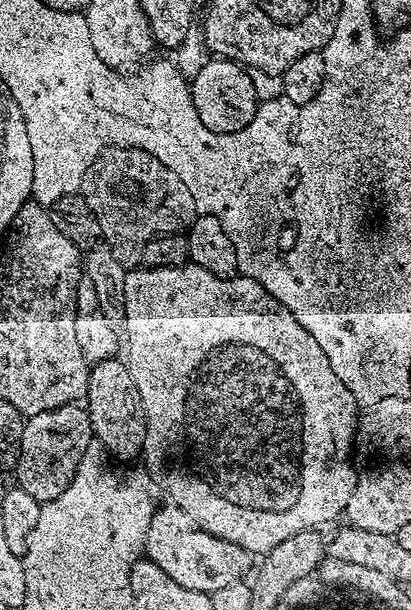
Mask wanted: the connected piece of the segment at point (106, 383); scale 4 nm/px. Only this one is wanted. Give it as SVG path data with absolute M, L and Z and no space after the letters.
M119 357L97 362L88 372L88 396L86 409L95 441L100 442L113 459L128 464L131 458L139 459L146 440L146 412L142 408L142 396L138 396L138 384L130 376L127 361Z

